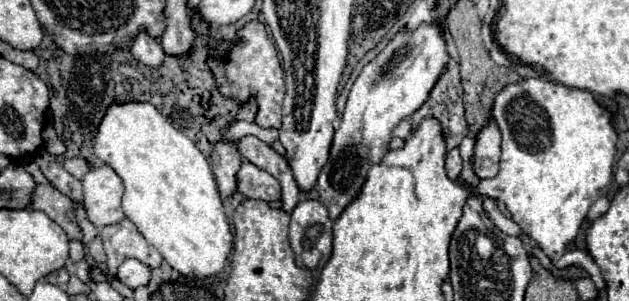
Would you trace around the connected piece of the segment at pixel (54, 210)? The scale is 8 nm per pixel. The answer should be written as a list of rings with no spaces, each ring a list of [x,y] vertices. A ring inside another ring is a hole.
[[[36,185],[32,191],[30,207],[44,211],[52,221],[56,221],[68,233],[70,239],[82,239],[80,227],[76,225],[76,219],[74,219],[72,201],[66,195],[62,195],[56,187]]]

